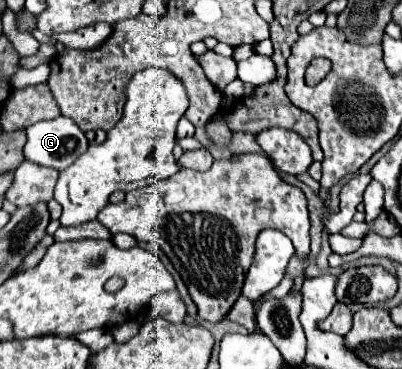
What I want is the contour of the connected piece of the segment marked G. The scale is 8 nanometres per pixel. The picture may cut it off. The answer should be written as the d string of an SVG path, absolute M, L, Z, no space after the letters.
M67 116L35 122L25 132L25 160L55 170L69 168L89 148L85 134Z

